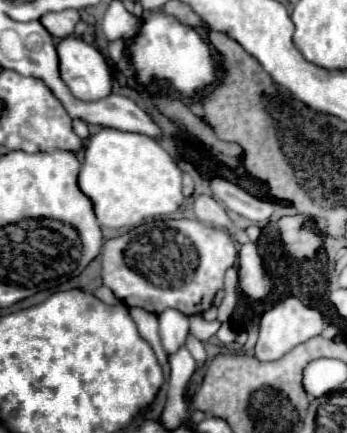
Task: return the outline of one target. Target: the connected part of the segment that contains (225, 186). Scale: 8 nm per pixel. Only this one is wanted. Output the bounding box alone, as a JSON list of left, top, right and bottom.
[210,177,276,227]

